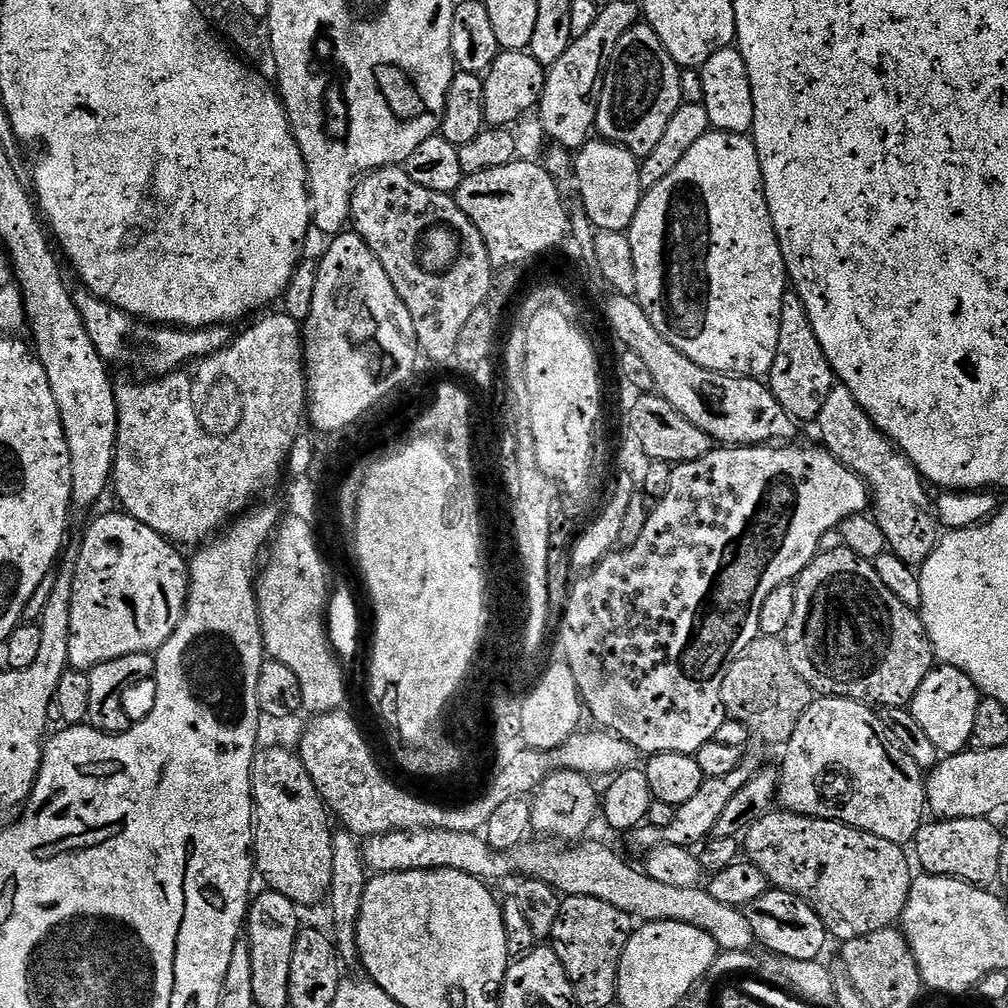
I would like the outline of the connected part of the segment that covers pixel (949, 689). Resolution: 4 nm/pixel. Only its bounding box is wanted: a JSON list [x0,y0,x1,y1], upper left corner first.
[910,663,982,756]

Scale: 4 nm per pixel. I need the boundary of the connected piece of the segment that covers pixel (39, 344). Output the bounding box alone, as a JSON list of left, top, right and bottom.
[24,299,116,508]

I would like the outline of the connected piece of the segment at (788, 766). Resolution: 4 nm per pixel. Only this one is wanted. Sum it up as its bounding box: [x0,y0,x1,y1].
[778,696,926,846]

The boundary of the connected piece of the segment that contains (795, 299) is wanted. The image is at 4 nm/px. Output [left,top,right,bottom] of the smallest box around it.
[768,290,835,421]

